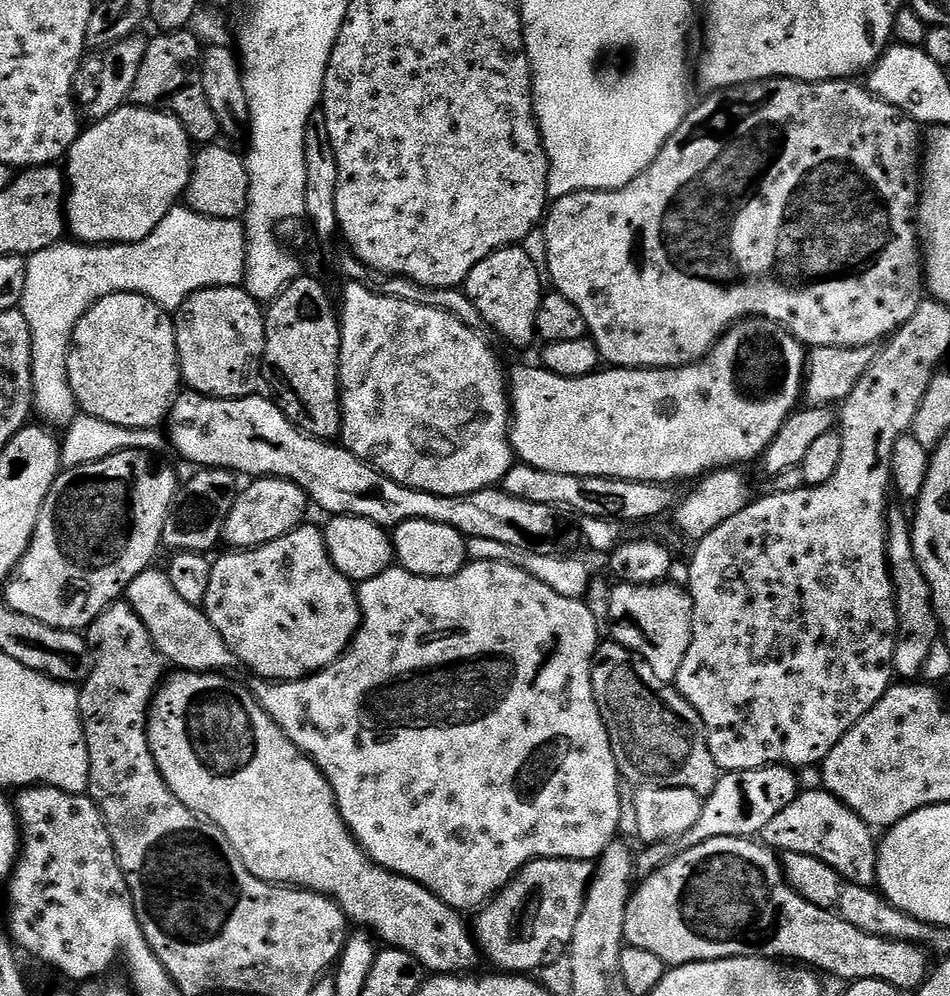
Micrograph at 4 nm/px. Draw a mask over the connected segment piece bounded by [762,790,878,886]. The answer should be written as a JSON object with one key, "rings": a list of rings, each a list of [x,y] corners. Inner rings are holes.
{"rings":[[[826,791],[801,792],[782,814],[766,822],[763,843],[773,850],[810,854],[830,866],[845,880],[853,884],[876,884],[876,854],[878,840],[873,829],[854,810],[847,808],[838,798]]]}

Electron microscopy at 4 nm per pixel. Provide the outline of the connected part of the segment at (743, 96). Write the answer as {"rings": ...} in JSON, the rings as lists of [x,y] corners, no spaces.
{"rings":[[[773,78],[771,80],[755,80],[749,84],[737,84],[735,88],[722,88],[713,91],[697,108],[695,105],[689,111],[682,126],[678,126],[676,133],[662,146],[658,158],[654,158],[654,162],[650,162],[650,166],[646,166],[646,170],[642,170],[642,174],[638,174],[638,178],[634,178],[629,184],[618,190],[575,192],[555,197],[551,201],[546,219],[542,224],[546,236],[544,253],[548,255],[547,279],[552,280],[551,287],[555,291],[570,298],[570,302],[574,302],[574,306],[578,306],[578,310],[582,310],[582,318],[586,318],[588,336],[596,344],[596,349],[600,351],[601,361],[605,365],[618,368],[681,368],[707,356],[712,345],[736,321],[754,316],[763,316],[766,320],[772,320],[774,323],[782,325],[809,349],[821,348],[822,346],[867,348],[875,345],[877,343],[875,340],[881,339],[880,341],[883,341],[885,338],[891,337],[897,328],[901,328],[919,310],[926,296],[926,268],[922,263],[922,245],[918,239],[918,209],[922,187],[922,132],[916,121],[908,117],[905,112],[901,112],[893,104],[887,104],[885,100],[878,99],[874,93],[868,91],[863,83],[856,83],[860,82],[853,82],[851,79],[816,80],[811,84],[805,80]]]}

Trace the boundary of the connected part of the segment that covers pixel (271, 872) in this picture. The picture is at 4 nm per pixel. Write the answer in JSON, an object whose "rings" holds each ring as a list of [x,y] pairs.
{"rings":[[[173,671],[156,689],[156,694],[152,698],[152,706],[148,709],[148,741],[150,742],[154,762],[162,774],[166,786],[170,786],[170,790],[178,798],[178,802],[182,802],[191,812],[209,820],[218,830],[222,830],[222,834],[226,834],[230,846],[234,846],[238,858],[242,858],[246,870],[250,870],[250,874],[254,874],[259,880],[264,880],[268,884],[295,886],[309,892],[321,892],[322,895],[330,897],[344,911],[345,916],[353,925],[361,924],[364,927],[361,929],[375,934],[381,941],[384,939],[383,943],[385,945],[406,950],[406,954],[418,958],[418,962],[423,966],[425,973],[439,974],[441,976],[468,974],[475,969],[472,967],[479,960],[482,960],[482,953],[473,933],[470,931],[469,925],[468,928],[464,925],[465,917],[461,913],[450,906],[446,906],[446,902],[439,900],[433,892],[426,890],[418,882],[386,870],[382,865],[375,864],[364,853],[360,843],[354,839],[352,831],[346,826],[346,822],[336,805],[334,790],[330,786],[328,779],[322,774],[320,767],[309,756],[304,755],[298,746],[294,746],[294,742],[290,742],[290,738],[286,738],[286,734],[278,726],[278,722],[274,722],[270,718],[270,714],[266,714],[264,707],[257,702],[251,687],[245,686],[243,688],[238,681],[231,680],[228,674]]]}

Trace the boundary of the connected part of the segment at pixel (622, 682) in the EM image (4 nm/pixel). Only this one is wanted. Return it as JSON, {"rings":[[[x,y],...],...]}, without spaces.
{"rings":[[[615,642],[597,644],[592,659],[592,689],[608,731],[616,768],[625,781],[650,788],[689,788],[702,798],[712,793],[722,770],[710,754],[708,737],[698,710],[694,710],[694,706],[690,706],[673,685],[655,676],[654,670],[650,670],[641,656],[635,656],[629,648]]]}

